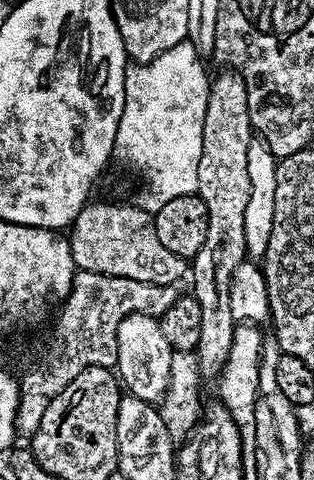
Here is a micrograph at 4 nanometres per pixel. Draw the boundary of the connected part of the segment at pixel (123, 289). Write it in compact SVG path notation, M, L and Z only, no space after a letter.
M77 269L72 287L68 293L68 299L59 307L52 329L46 340L60 340L62 348L58 352L52 352L52 360L60 360L56 368L60 372L44 372L46 378L34 376L30 378L30 371L25 369L19 375L20 407L16 413L16 428L21 435L31 436L35 434L38 424L42 424L42 416L46 408L78 372L82 372L91 366L115 367L118 360L118 324L131 314L150 314L159 316L170 308L168 302L152 302L152 284L130 280L122 276L110 276L99 274L89 270Z

